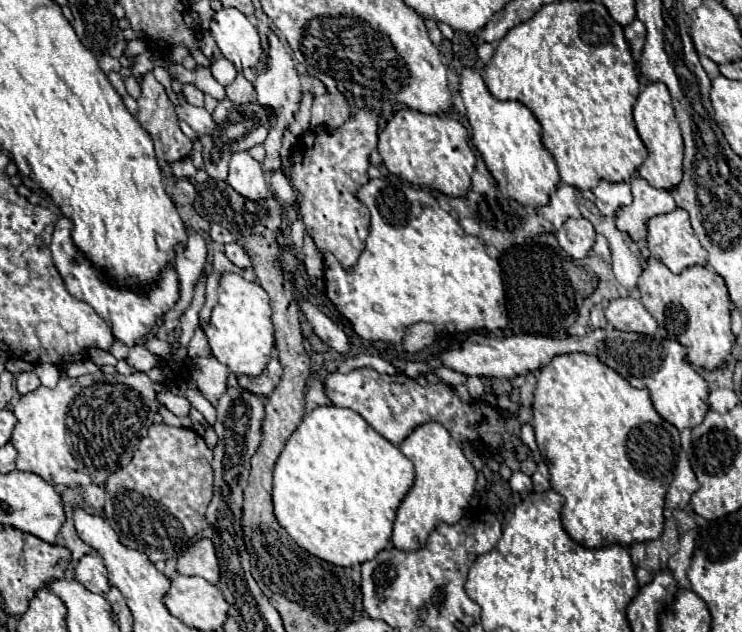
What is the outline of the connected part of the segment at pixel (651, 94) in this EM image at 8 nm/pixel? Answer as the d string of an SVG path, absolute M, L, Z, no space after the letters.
M648 83L634 105L634 125L648 149L648 159L640 165L638 173L648 179L648 183L656 183L656 187L674 189L682 181L682 159L684 159L684 143L682 131L674 115L672 99L668 87L664 83Z

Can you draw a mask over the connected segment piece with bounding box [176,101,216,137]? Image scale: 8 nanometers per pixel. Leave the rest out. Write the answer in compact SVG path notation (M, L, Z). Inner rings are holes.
M186 101L180 103L180 107L176 107L176 113L182 121L186 121L194 131L196 135L210 135L214 129L216 129L216 121L212 119L212 115L204 109L204 107L194 107Z

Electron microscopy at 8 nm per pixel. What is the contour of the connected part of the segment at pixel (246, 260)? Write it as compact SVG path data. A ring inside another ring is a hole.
M228 243L228 245L224 245L224 253L238 267L242 267L242 269L252 267L252 257L246 253L246 249L240 243Z

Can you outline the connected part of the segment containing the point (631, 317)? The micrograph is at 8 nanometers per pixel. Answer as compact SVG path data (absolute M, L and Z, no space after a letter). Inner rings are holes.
M632 297L612 299L604 309L607 322L620 331L634 331L644 335L654 335L658 329L656 319L646 311L646 307Z

